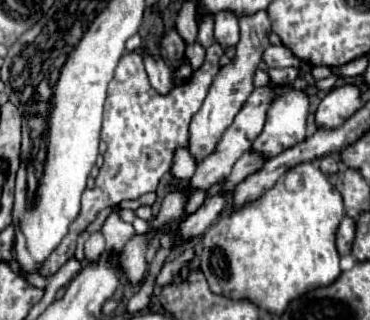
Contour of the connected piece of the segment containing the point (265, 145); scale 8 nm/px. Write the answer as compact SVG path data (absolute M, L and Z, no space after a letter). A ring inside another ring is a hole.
M275 86L275 96L267 112L267 122L253 150L263 152L267 158L299 144L307 136L309 98L305 90L293 86Z

